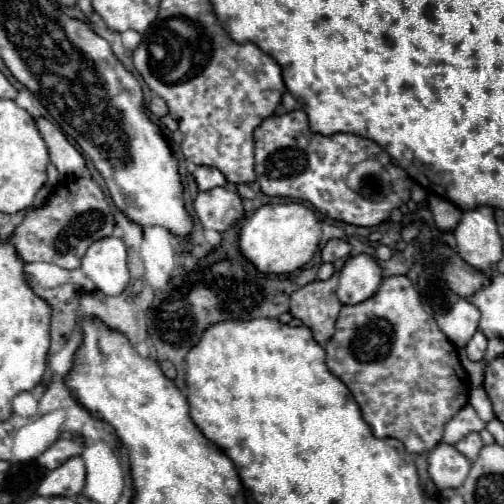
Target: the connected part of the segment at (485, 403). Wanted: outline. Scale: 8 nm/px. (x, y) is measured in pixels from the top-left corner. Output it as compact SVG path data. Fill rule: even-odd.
M472 385L472 389L470 389L470 399L468 399L468 403L470 403L470 405L472 405L474 409L476 409L476 413L480 415L480 419L484 419L486 423L494 419L492 403L490 403L490 399L486 397L486 393L484 393L484 389L482 389L482 387L478 387L478 385Z

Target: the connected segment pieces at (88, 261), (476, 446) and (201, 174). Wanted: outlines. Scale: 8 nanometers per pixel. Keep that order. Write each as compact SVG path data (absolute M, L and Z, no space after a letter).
M118 237L98 239L82 259L82 273L106 295L120 295L128 283L126 245Z
M470 433L470 435L466 435L462 441L458 441L454 447L456 447L462 455L466 455L470 461L474 461L476 455L480 453L480 449L482 449L482 439L480 439L478 433Z
M198 167L194 171L194 177L200 191L210 191L212 187L224 187L228 183L216 167Z

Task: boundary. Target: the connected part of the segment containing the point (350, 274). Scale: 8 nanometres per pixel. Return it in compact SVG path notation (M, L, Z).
M368 255L350 257L342 271L338 283L338 299L344 305L356 305L372 297L382 281L380 267Z

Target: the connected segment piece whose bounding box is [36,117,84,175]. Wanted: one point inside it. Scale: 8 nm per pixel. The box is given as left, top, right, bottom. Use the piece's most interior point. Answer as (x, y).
(64, 155)

